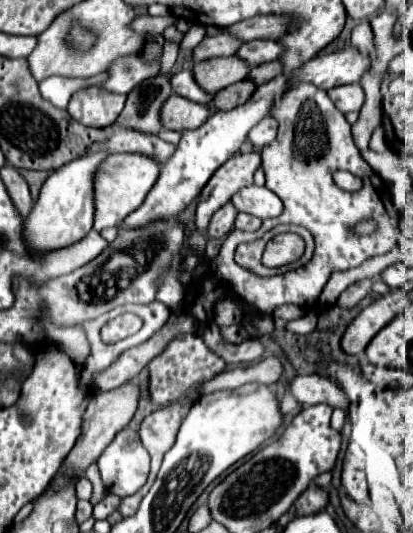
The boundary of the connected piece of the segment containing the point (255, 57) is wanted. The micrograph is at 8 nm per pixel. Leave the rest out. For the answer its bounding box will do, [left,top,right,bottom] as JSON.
[237,39,285,67]

